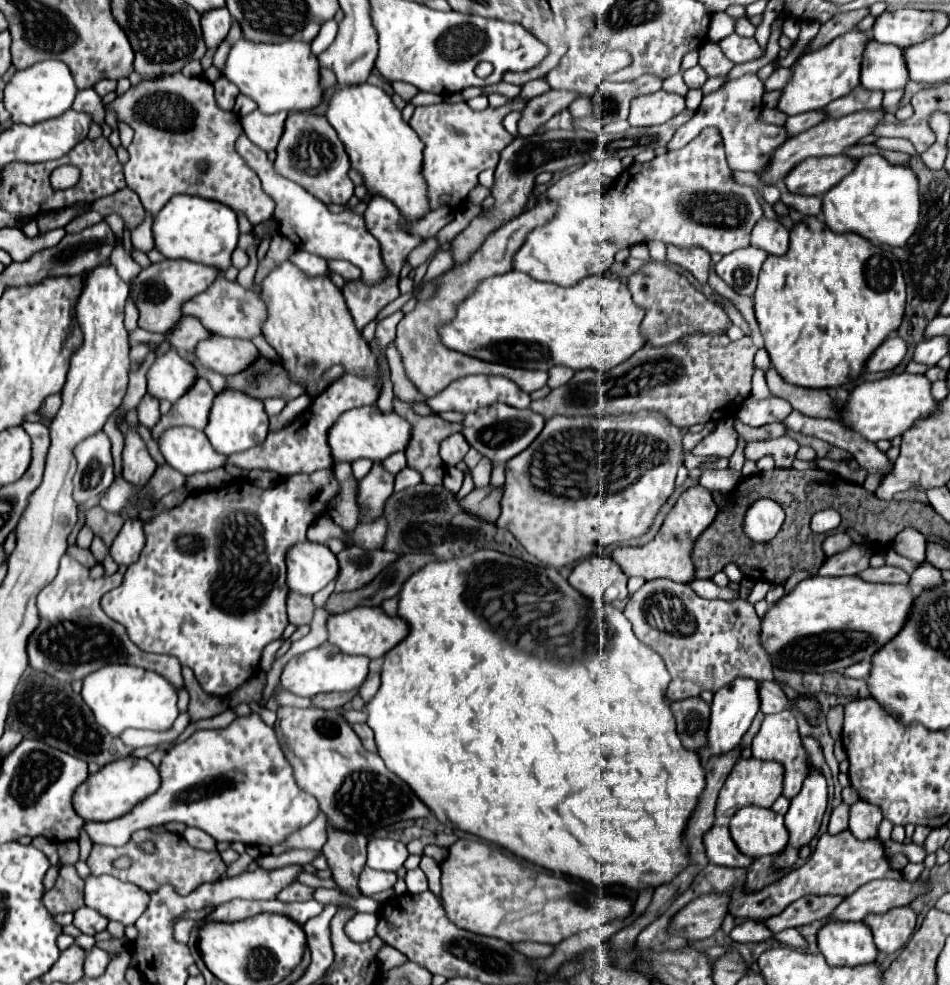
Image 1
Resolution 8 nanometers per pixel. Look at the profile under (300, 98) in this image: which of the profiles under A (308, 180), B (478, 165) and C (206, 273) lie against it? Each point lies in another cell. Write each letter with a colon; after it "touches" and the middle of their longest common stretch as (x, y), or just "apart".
A: touches (299, 110)
B: apart
C: apart

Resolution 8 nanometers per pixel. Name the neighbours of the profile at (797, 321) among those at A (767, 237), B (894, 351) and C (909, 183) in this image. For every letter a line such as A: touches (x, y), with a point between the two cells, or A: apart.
A: touches (786, 251)
B: touches (875, 349)
C: touches (855, 233)

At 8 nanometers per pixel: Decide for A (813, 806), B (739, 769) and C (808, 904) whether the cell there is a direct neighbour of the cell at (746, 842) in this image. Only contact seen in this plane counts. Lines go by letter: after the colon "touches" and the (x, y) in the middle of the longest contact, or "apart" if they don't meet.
A: touches (788, 834)
B: touches (750, 805)
C: apart

